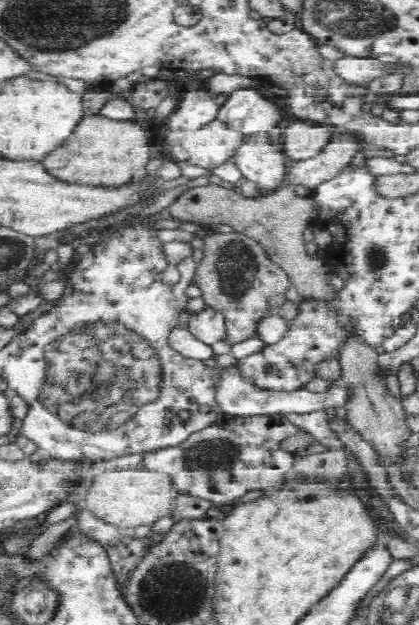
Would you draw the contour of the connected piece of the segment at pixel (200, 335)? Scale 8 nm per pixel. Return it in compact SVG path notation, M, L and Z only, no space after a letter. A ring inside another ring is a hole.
M206 307L202 312L190 316L187 328L197 341L211 346L224 339L226 324L220 312Z

